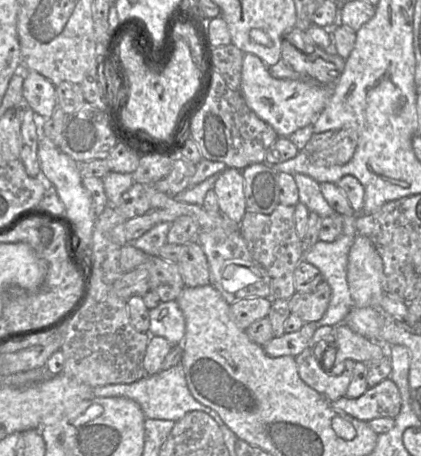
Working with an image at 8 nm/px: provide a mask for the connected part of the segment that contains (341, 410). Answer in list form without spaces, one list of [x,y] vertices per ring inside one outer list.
[[[384,379],[358,398],[341,397],[331,403],[337,414],[347,414],[361,421],[378,418],[395,419],[401,410],[401,394],[397,385]]]

